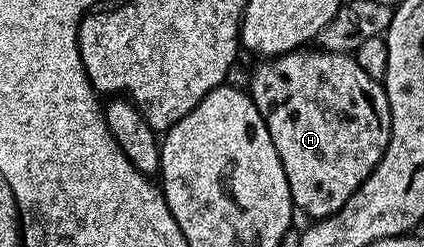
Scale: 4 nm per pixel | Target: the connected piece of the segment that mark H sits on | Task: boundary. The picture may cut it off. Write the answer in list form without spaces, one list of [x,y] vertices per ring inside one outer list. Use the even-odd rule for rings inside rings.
[[[299,49],[289,51],[286,55],[275,55],[266,57],[261,60],[262,63],[250,75],[250,87],[248,86],[248,94],[250,99],[256,105],[256,109],[260,109],[260,117],[264,117],[264,121],[268,125],[268,133],[272,133],[272,145],[276,145],[276,153],[280,153],[280,161],[284,165],[284,173],[288,177],[288,185],[290,186],[290,196],[294,202],[295,208],[299,212],[302,211],[306,215],[311,215],[311,220],[317,221],[326,219],[329,215],[334,215],[342,208],[352,197],[352,193],[358,191],[358,186],[369,177],[376,169],[376,165],[384,157],[386,146],[390,140],[390,106],[388,105],[388,97],[386,96],[385,86],[381,82],[378,83],[357,63],[353,54],[342,54],[340,52],[326,52],[319,49]]]

